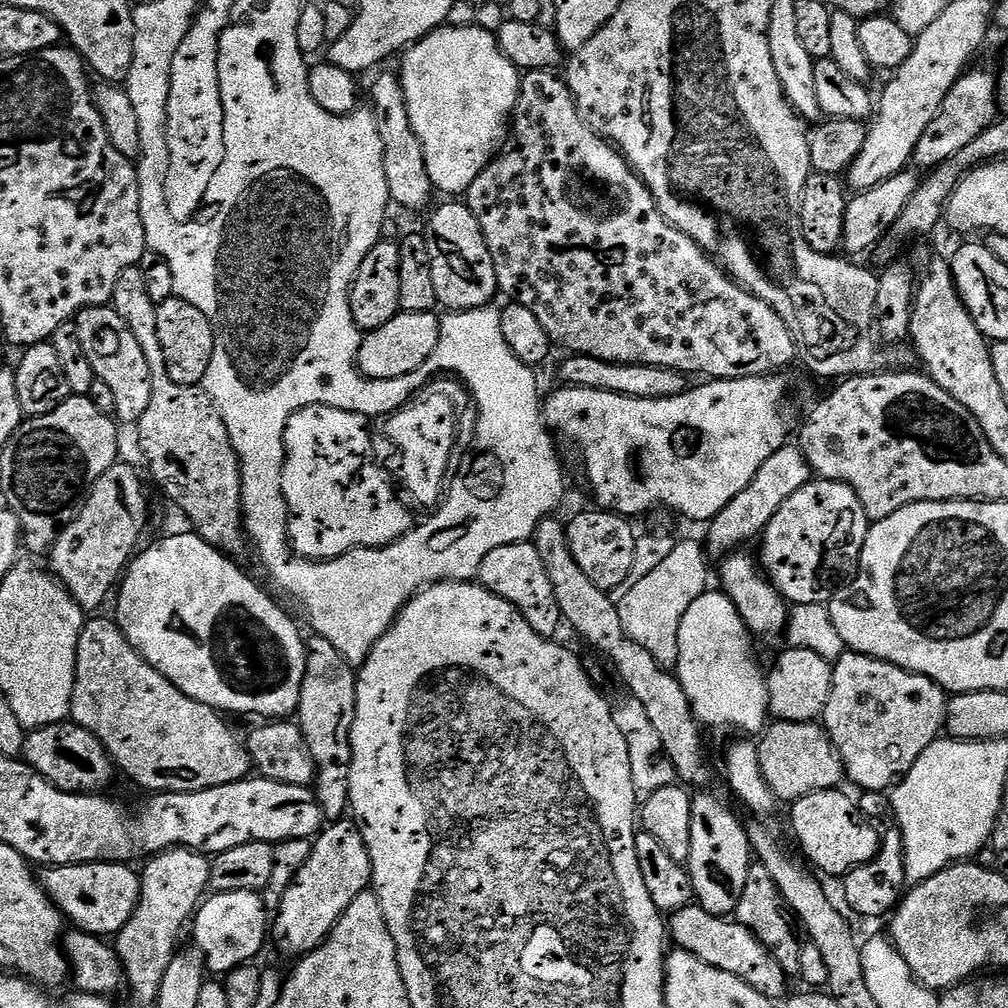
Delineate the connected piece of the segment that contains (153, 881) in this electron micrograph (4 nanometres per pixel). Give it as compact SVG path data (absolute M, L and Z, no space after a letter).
M181 846L157 852L144 866L144 872L142 868L139 873L140 903L130 922L115 933L114 947L124 966L127 987L132 987L133 998L140 1004L152 1006L158 998L166 966L170 966L177 954L180 931L183 928L185 931L190 917L209 891L212 865L205 853Z

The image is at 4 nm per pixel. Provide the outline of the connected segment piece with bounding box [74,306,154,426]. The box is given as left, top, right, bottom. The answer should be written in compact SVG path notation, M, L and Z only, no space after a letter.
M111 306L83 308L83 310L81 310L74 318L74 325L75 324L75 338L78 342L82 342L82 350L90 362L93 377L97 380L101 380L102 382L106 382L106 386L110 386L110 391L114 393L115 419L119 421L121 425L139 425L142 414L146 414L146 410L149 408L150 402L154 398L152 368L148 365L149 353L138 342L138 338L134 338L133 332L130 331L130 326L126 326L126 318L122 318L122 314L118 314L115 308Z

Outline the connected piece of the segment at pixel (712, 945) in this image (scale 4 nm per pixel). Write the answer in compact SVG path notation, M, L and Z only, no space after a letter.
M693 902L671 913L666 928L670 933L671 943L673 940L676 943L673 945L679 951L694 954L694 958L718 970L726 970L726 974L742 978L742 982L746 982L772 1001L779 1001L789 991L789 973L773 958L768 948L762 946L762 942L758 942L758 938L735 919L710 914L705 908L700 907L699 903Z

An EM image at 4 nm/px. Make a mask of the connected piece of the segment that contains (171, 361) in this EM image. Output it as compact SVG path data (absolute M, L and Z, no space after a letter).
M173 294L169 300L156 305L158 314L158 349L159 355L164 355L164 368L167 379L171 380L173 385L196 384L203 385L206 370L210 370L210 358L214 354L216 345L216 330L198 310L198 306L190 306L181 296Z

